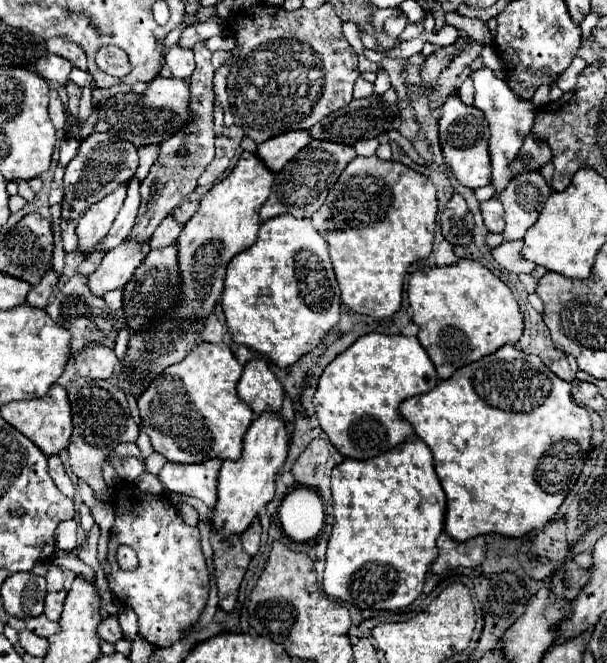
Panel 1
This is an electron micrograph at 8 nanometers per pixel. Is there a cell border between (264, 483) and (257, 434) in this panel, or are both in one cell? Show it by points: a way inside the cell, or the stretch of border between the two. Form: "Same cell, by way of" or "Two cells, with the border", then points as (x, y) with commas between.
Same cell, by way of (249, 477), (260, 445)

